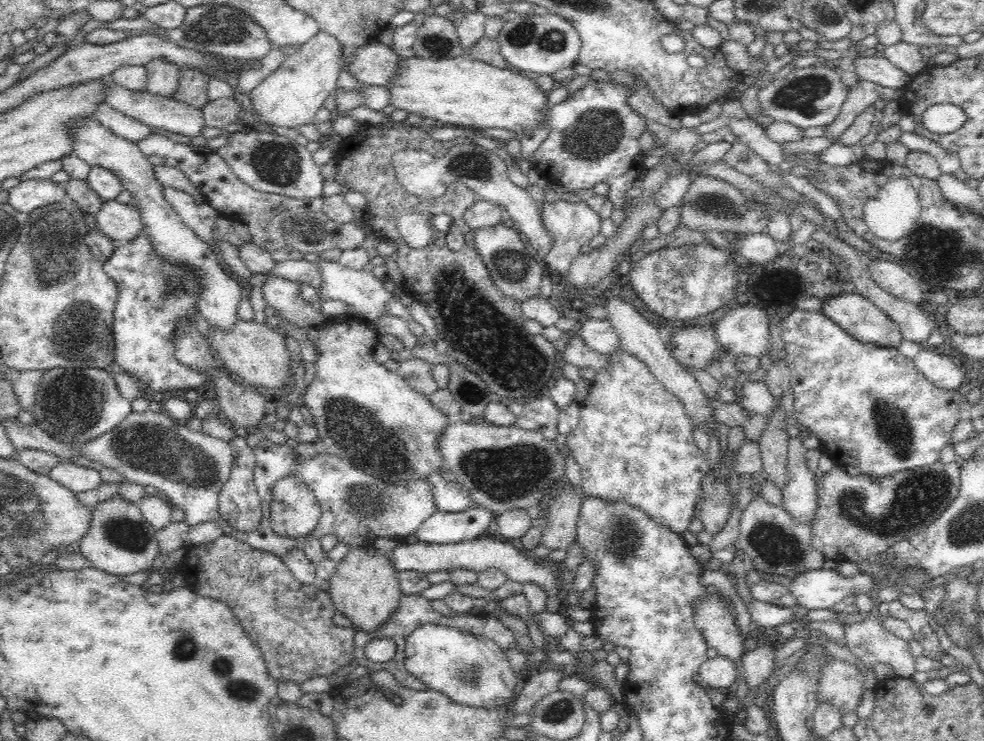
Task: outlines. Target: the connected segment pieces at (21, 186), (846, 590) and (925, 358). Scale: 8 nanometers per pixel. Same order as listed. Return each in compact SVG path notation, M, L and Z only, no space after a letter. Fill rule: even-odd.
M30 179L20 181L9 190L7 203L14 210L30 215L36 207L66 199L63 184L51 179Z
M815 569L786 582L795 604L810 611L831 609L855 593L870 593L873 578L863 572L856 578L844 578L834 569Z
M921 349L913 361L918 371L934 386L946 390L958 390L965 380L965 374L952 356L936 353L936 350Z

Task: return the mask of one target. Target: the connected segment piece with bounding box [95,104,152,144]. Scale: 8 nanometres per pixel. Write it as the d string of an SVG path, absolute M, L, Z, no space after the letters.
M104 104L96 106L95 117L116 136L120 136L130 142L138 143L138 140L149 136L152 130L142 122L123 116L120 112L109 108Z

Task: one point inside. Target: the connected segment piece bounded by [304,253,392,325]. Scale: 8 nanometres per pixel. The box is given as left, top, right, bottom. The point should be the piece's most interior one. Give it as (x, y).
(361, 289)

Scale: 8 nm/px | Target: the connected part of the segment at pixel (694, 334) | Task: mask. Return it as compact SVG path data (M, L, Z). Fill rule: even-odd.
M677 327L665 334L672 344L676 344L673 357L685 366L704 370L714 356L722 354L721 344L714 337L713 327Z

